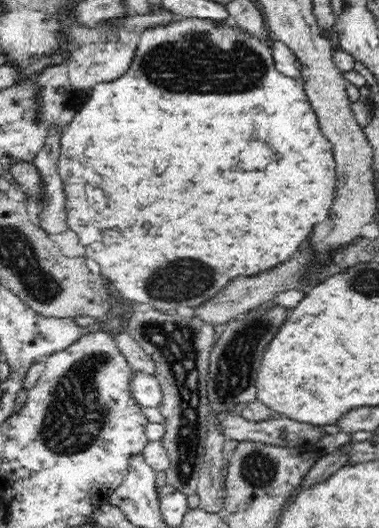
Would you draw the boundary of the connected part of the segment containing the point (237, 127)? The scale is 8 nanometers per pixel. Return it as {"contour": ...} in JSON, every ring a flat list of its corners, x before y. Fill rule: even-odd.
{"contour":[[178,18,173,19,170,23,157,24,153,28,147,28,141,32,140,40,136,44,135,56,132,58,131,66,124,71,121,78,112,79,109,82,100,82,91,89,91,96,87,104,83,104,79,110,75,111,75,116,68,123,66,128,62,129,60,142,63,148,63,154,60,155,58,161,58,174,63,178,65,184,65,198,67,198,67,224,69,228,79,236,79,244,85,246,85,254,89,258,93,258,99,266,101,266,101,274,107,276,113,286,121,292,123,298,131,300,131,302,140,302,141,304,149,304,153,306,154,310,167,311,175,310,179,306,197,307,201,306,205,300,213,298,227,282,231,282,235,276,247,276,247,274,259,274,259,270,277,266,279,262,285,262,301,244,307,242,309,234,311,234,311,226,315,226,317,222,323,222,323,218,327,218,327,214,331,212,331,204,335,198,335,160,331,154,331,144,327,142,327,138,321,134,319,130,318,118,315,118,315,112,305,96,304,85,302,82,289,78,287,75,281,73,274,65,274,58,271,52,270,45,267,42,259,40,257,37,252,37,233,26,231,23,218,22,211,19,202,18],[183,90,215,90,215,92,183,92],[163,268,209,268,209,272,153,272,153,270,163,270]]}

